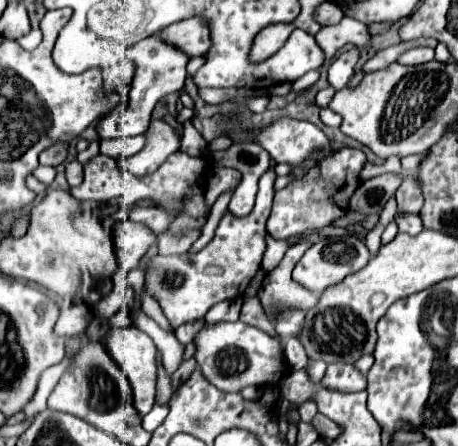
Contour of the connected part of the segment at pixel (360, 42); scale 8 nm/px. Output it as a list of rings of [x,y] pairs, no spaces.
[[[344,17],[340,23],[330,25],[330,27],[322,27],[316,33],[316,43],[320,43],[320,47],[326,53],[326,61],[330,61],[340,47],[352,43],[356,47],[372,47],[370,41],[370,33],[364,27],[364,23],[360,23],[354,17]]]

